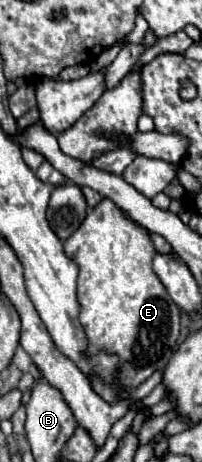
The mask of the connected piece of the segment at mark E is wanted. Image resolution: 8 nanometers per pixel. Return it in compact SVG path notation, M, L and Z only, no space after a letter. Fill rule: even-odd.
M107 197L101 199L99 205L87 211L85 221L81 227L65 241L65 253L79 265L79 279L77 279L77 297L81 305L79 321L85 327L87 339L89 339L89 351L107 351L107 353L117 353L121 357L119 363L119 375L121 383L127 389L139 387L153 371L163 369L175 347L177 347L177 337L179 337L179 317L181 311L177 305L173 305L173 299L169 297L167 289L159 281L159 277L153 273L153 239L147 229L131 221L113 201Z

